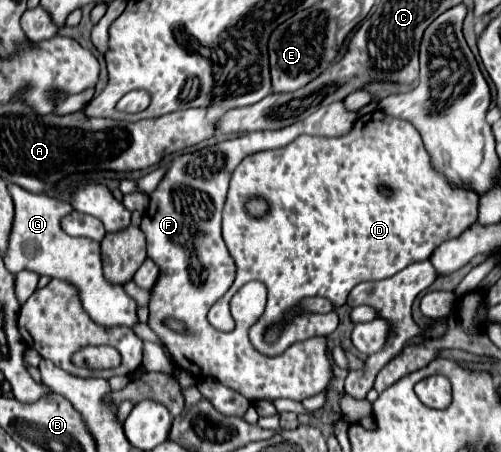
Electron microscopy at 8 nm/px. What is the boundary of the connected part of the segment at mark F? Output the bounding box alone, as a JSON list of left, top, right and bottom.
[141,102,357,402]

